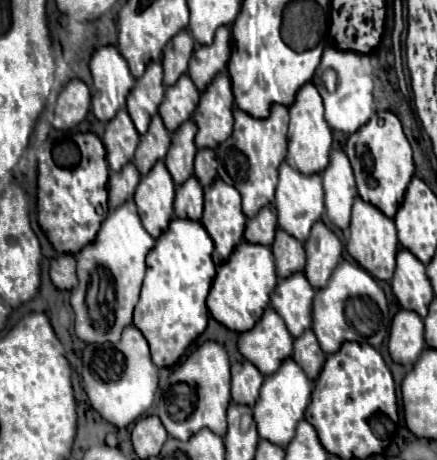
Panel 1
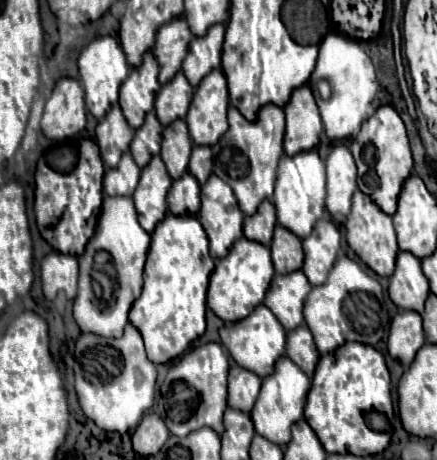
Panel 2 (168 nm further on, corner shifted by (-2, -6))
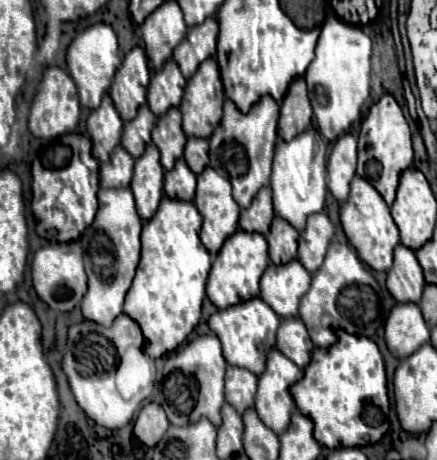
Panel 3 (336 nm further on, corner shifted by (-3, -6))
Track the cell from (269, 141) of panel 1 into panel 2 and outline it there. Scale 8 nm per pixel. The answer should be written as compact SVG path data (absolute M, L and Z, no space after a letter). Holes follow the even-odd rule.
M263 106L259 110L257 122L249 122L241 116L237 108L229 108L229 130L227 134L213 146L213 174L225 180L241 206L245 216L255 214L257 206L273 196L277 162L283 154L283 136L285 136L285 112L279 106Z

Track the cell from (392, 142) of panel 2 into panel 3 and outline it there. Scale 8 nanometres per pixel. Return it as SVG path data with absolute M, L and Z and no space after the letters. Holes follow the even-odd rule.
M384 94L380 96L378 102L370 106L366 118L362 120L358 138L358 176L366 178L382 194L382 198L388 204L392 204L400 174L410 166L412 166L412 140L408 122L394 96Z

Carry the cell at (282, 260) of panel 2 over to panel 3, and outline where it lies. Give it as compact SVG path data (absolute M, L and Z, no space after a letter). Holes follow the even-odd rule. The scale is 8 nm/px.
M274 216L268 240L268 254L274 264L284 264L296 256L298 248L298 232L280 216Z

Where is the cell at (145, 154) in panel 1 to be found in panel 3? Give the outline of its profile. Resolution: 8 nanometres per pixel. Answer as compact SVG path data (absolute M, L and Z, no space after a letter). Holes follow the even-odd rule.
M146 104L138 108L136 118L132 118L130 122L124 122L120 144L130 152L132 158L138 158L144 152L146 144L150 144L150 132L154 124L156 124L156 116L150 112Z

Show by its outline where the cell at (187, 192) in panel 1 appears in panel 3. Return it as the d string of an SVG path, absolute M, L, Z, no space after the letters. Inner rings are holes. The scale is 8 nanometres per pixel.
M180 158L174 164L174 170L166 172L164 178L164 192L170 198L178 200L192 200L196 190L196 174L186 166L186 162Z

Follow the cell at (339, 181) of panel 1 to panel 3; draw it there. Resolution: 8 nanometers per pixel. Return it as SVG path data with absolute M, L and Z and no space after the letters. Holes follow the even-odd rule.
M344 134L336 140L328 158L328 188L334 198L346 200L356 174L356 136Z

